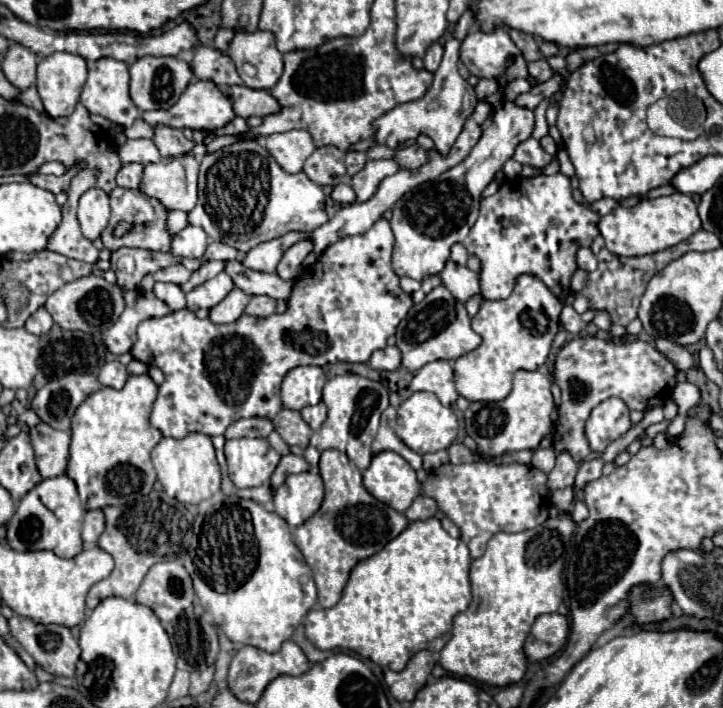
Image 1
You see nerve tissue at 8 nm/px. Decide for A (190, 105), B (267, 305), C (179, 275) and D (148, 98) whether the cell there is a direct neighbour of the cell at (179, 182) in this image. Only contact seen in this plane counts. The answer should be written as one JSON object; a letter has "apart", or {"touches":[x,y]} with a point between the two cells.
{"A":"apart","B":"apart","C":"apart","D":"apart"}

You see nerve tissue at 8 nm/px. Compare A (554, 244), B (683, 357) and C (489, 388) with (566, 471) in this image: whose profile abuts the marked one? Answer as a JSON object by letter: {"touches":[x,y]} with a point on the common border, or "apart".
{"A":"apart","B":"apart","C":"apart"}

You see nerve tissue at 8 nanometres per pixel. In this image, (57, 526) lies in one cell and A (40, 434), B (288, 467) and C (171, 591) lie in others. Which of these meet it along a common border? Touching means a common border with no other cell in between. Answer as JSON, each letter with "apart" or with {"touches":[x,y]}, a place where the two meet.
{"A":{"touches":[55,477]},"B":"apart","C":"apart"}

